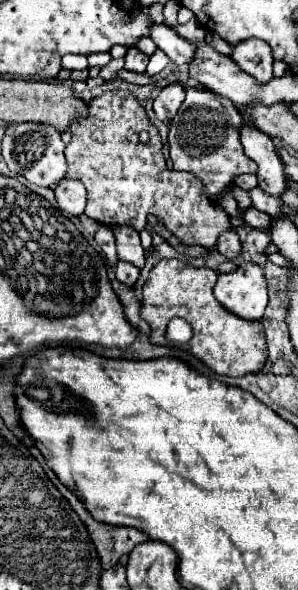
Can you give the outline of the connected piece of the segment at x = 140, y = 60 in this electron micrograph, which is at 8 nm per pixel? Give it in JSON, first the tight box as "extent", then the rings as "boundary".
{"extent":[124,48,148,72],"boundary":[[[132,48],[132,50],[128,50],[128,54],[124,56],[124,68],[126,70],[132,70],[132,72],[144,72],[146,70],[146,66],[148,66],[148,56],[146,54],[142,54],[138,48]]]}

